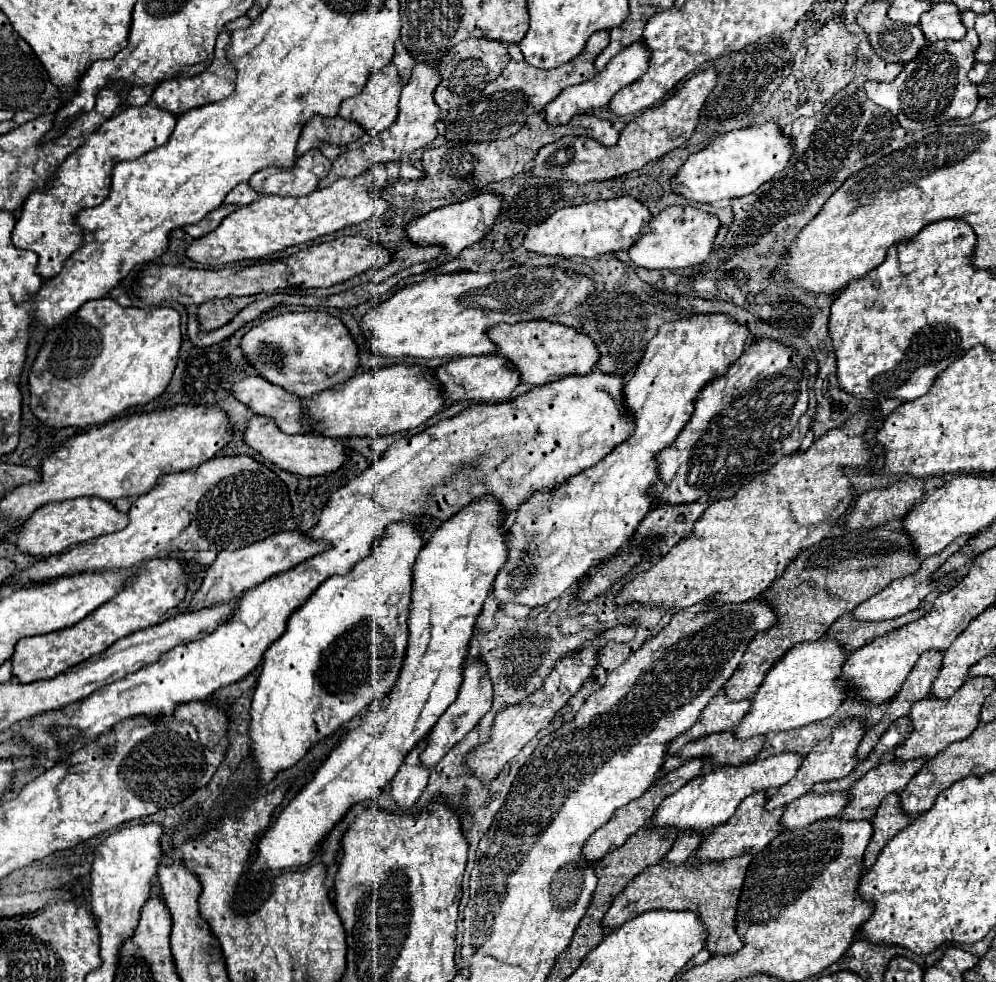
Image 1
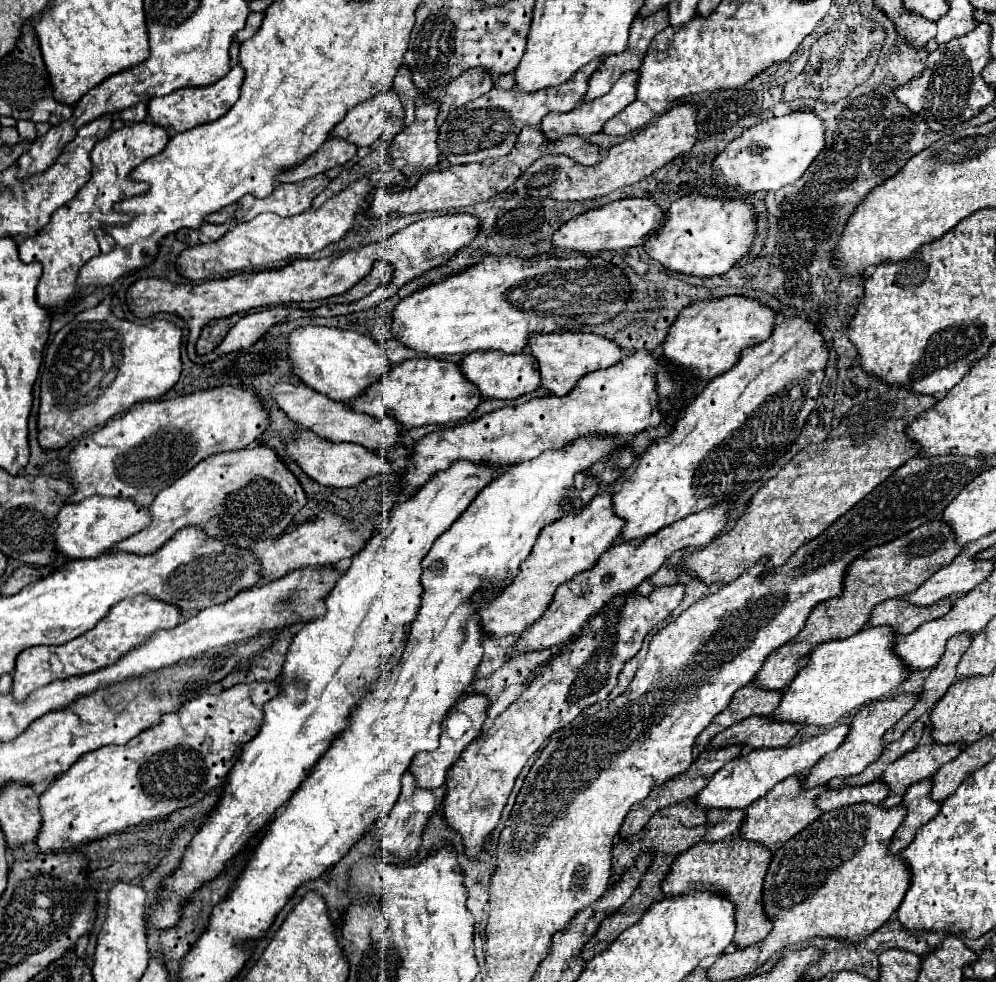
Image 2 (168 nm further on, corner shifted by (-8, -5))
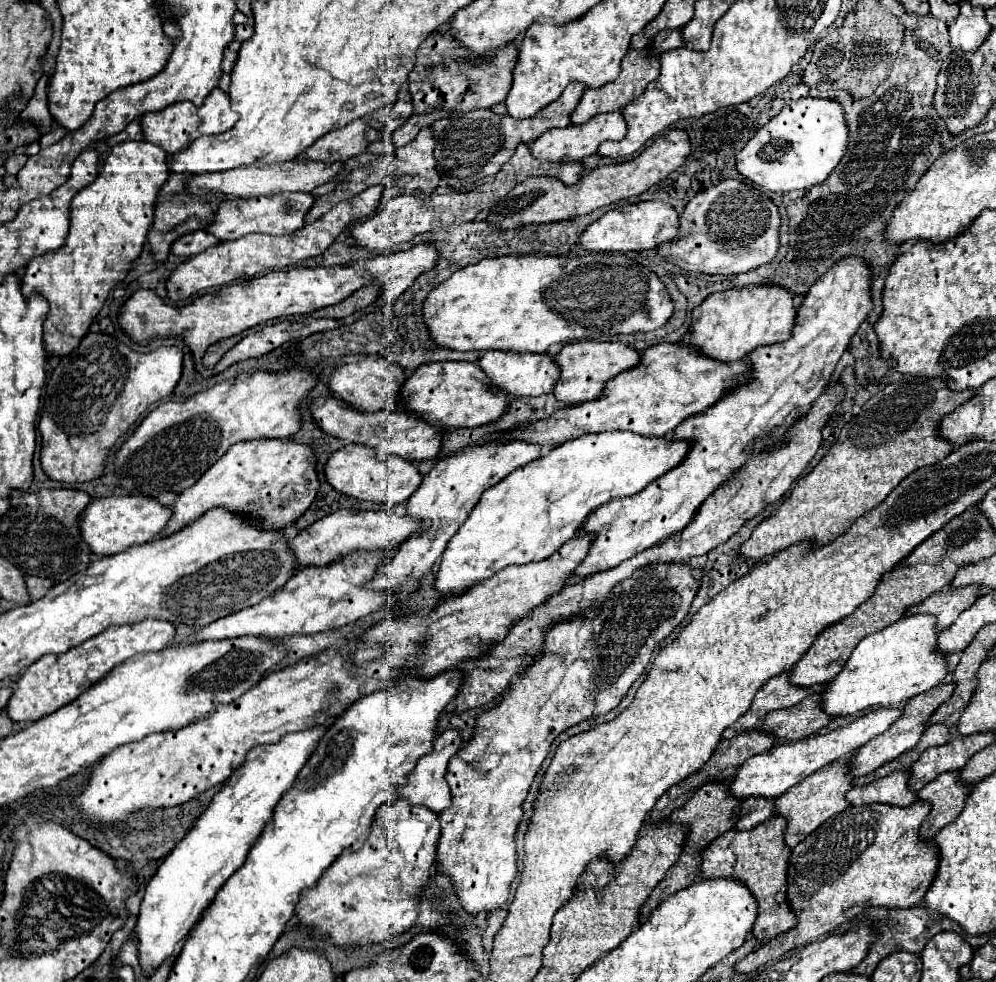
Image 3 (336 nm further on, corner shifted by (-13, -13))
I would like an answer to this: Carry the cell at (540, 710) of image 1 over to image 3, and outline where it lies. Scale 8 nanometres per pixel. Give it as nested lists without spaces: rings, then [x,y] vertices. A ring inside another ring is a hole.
[[[653,563],[641,567],[613,589],[601,611],[567,619],[551,627],[545,637],[543,657],[515,677],[497,707],[477,717],[473,739],[449,761],[447,783],[451,787],[451,807],[437,813],[441,823],[441,839],[437,847],[439,871],[453,879],[455,891],[469,913],[489,913],[501,907],[509,895],[509,885],[517,873],[515,831],[523,815],[521,803],[525,801],[555,737],[589,717],[607,715],[619,705],[623,695],[647,667],[655,645],[671,635],[671,631],[683,621],[699,585],[701,571],[691,569],[687,563]]]

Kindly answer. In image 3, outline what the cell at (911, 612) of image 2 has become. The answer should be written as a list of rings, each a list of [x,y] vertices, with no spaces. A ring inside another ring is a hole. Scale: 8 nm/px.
[[[969,585],[969,587],[963,587],[963,589],[947,589],[947,591],[939,591],[935,595],[931,595],[929,599],[909,607],[905,611],[905,617],[911,617],[911,615],[933,615],[937,617],[937,631],[941,629],[947,629],[961,611],[965,611],[967,607],[971,607],[975,601],[977,601],[977,595],[979,595],[979,587],[977,585]]]

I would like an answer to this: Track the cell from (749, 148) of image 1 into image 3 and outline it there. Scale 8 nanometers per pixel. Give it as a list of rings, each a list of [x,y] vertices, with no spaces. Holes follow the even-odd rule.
[[[799,99],[787,105],[769,125],[761,127],[749,143],[737,153],[735,167],[749,179],[765,187],[767,191],[787,193],[809,189],[829,177],[847,149],[847,125],[843,109],[831,99]]]

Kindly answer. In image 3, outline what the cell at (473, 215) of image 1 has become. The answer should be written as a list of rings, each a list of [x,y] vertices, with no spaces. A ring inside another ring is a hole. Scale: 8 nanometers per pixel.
[[[417,243],[413,245],[411,249],[407,251],[399,251],[399,253],[391,253],[391,255],[375,255],[375,257],[369,257],[369,259],[361,259],[361,261],[355,261],[353,265],[335,265],[335,267],[315,267],[315,269],[309,269],[309,267],[295,267],[291,271],[271,271],[271,273],[265,273],[261,277],[253,277],[253,279],[247,279],[243,283],[235,283],[235,285],[227,285],[227,287],[221,287],[221,291],[217,293],[207,293],[207,295],[201,295],[197,297],[193,303],[189,305],[183,305],[183,307],[173,307],[173,305],[167,305],[155,291],[151,289],[139,289],[135,291],[127,303],[121,307],[121,313],[119,313],[119,323],[121,327],[131,335],[133,341],[137,343],[145,343],[157,335],[165,337],[165,335],[179,335],[183,337],[183,341],[189,345],[191,353],[193,353],[193,361],[195,361],[195,369],[203,375],[203,377],[211,377],[213,371],[211,369],[205,369],[201,359],[203,359],[203,353],[209,345],[221,341],[221,339],[227,339],[231,335],[237,335],[249,327],[255,327],[263,321],[269,321],[269,319],[277,319],[277,317],[287,317],[287,315],[303,315],[303,313],[311,313],[315,309],[323,309],[323,307],[329,307],[329,305],[337,305],[341,301],[345,301],[351,293],[355,293],[357,289],[361,289],[363,285],[367,283],[381,283],[385,287],[385,293],[383,293],[383,299],[387,303],[395,301],[405,289],[409,289],[413,285],[413,281],[425,273],[425,271],[431,271],[433,267],[437,265],[437,247],[433,247],[433,243]]]

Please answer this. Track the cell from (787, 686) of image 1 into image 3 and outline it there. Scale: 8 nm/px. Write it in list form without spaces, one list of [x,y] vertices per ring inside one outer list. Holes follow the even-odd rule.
[[[933,615],[905,617],[879,633],[867,635],[851,653],[841,673],[819,691],[823,711],[835,719],[869,707],[895,707],[937,687],[947,673],[947,657],[935,653],[937,631],[933,621]]]

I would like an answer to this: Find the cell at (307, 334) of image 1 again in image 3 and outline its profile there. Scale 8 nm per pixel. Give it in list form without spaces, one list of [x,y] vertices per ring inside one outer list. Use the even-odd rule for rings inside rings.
[[[363,355],[357,363],[343,363],[335,367],[329,379],[331,393],[351,405],[359,411],[381,411],[381,409],[395,409],[397,405],[397,393],[401,389],[401,383],[407,379],[405,371],[387,361],[383,355]]]

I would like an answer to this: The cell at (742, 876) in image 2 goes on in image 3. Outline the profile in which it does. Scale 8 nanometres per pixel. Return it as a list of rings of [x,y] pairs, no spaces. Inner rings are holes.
[[[771,817],[749,831],[727,831],[725,835],[719,835],[713,843],[709,843],[701,861],[703,879],[737,879],[751,891],[759,905],[759,915],[753,923],[751,933],[759,941],[775,939],[795,925],[795,915],[791,913],[785,895],[789,847],[785,845],[783,831],[783,817]]]

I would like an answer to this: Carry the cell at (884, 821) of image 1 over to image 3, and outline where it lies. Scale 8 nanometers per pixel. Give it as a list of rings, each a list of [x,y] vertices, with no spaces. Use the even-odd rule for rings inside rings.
[[[949,771],[927,783],[919,793],[917,801],[925,801],[931,805],[931,813],[919,827],[921,841],[931,841],[933,835],[957,819],[957,815],[965,807],[965,799],[971,791],[971,785],[963,785],[959,781],[959,771]]]

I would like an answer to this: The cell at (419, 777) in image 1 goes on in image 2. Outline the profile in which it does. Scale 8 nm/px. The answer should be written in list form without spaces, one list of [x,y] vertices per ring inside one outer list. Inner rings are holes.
[[[406,771],[404,777],[402,777],[402,791],[400,791],[400,797],[398,797],[396,805],[390,809],[390,813],[386,817],[380,817],[372,825],[370,833],[376,841],[380,841],[380,845],[382,845],[380,849],[390,851],[392,855],[396,855],[402,861],[412,859],[412,857],[416,857],[418,847],[422,845],[422,833],[428,825],[430,815],[434,813],[434,805],[436,805],[436,799],[434,799],[432,791],[424,791],[424,789],[416,787],[412,775]]]

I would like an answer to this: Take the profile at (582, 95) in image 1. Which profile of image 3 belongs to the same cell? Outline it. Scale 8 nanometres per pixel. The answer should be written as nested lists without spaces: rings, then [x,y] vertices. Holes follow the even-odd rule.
[[[613,111],[613,113],[601,113],[593,119],[589,119],[583,125],[569,125],[563,129],[549,129],[545,131],[535,143],[531,143],[531,153],[535,159],[541,161],[561,161],[561,159],[569,159],[569,161],[583,161],[587,155],[597,153],[597,147],[603,141],[619,141],[627,135],[627,127],[625,127],[625,119],[621,111]]]

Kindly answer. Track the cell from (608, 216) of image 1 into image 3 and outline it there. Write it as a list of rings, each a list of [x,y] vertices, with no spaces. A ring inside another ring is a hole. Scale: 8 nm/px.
[[[643,201],[635,205],[625,205],[607,211],[601,219],[591,223],[579,237],[579,245],[585,251],[613,253],[613,251],[647,251],[657,245],[675,239],[679,229],[677,213],[671,205],[661,201]]]

